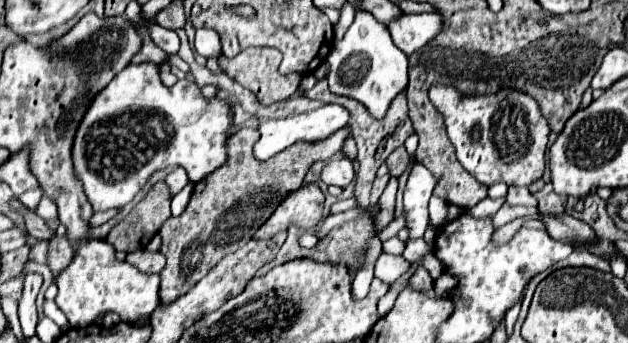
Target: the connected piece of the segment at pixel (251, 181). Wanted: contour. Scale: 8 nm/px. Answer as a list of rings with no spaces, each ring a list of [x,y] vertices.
[[[248,128],[238,130],[228,142],[228,162],[200,180],[194,186],[186,210],[178,218],[168,218],[158,232],[162,238],[160,252],[166,256],[166,266],[160,272],[162,304],[170,304],[186,294],[186,290],[196,286],[222,256],[244,246],[278,208],[278,202],[302,186],[308,168],[318,160],[332,158],[348,134],[350,130],[342,128],[326,140],[314,144],[298,142],[270,160],[258,162],[252,156],[252,146],[258,134]]]

